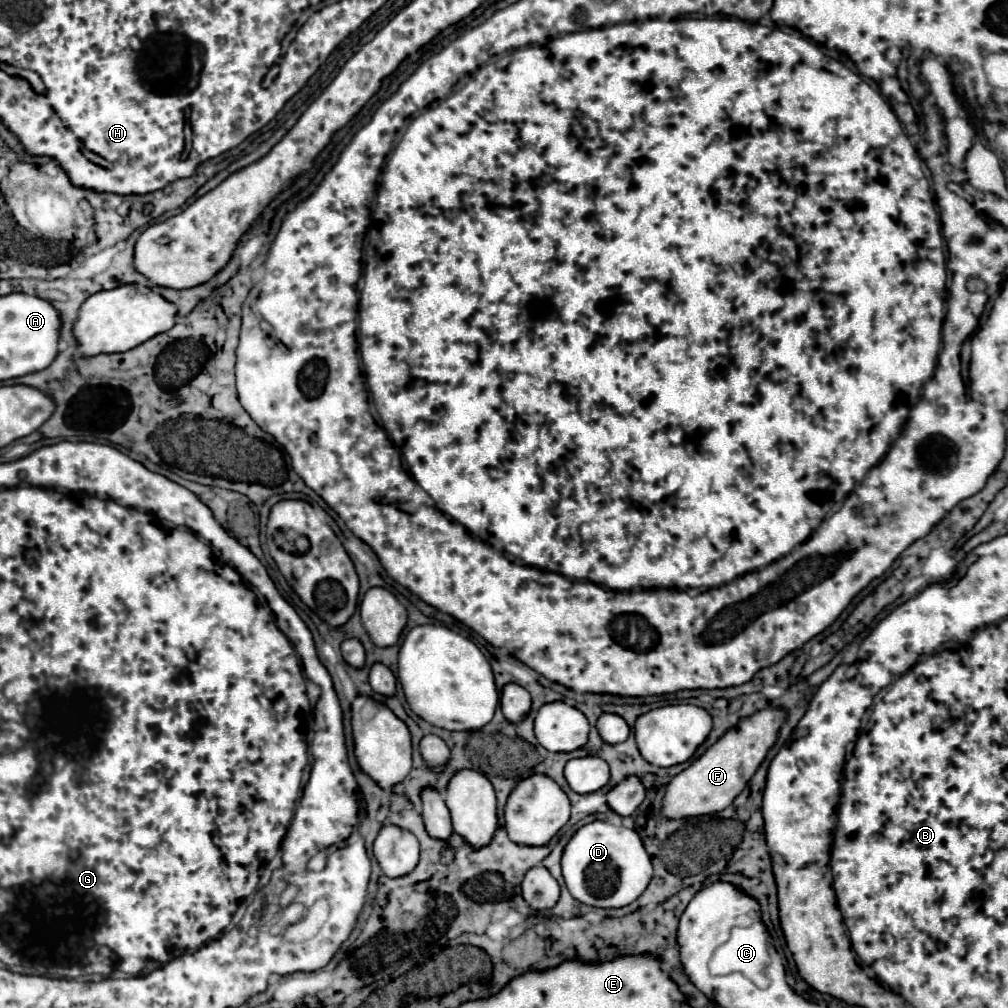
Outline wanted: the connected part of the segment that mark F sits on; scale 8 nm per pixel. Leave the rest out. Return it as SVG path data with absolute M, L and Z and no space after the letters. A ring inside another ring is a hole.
M765 707L741 719L735 727L725 731L725 735L719 737L715 745L711 745L685 771L671 779L663 799L663 815L669 819L699 817L723 811L727 805L731 805L733 799L745 789L749 779L755 775L759 765L767 757L769 749L775 745L785 719L787 719L785 709Z

